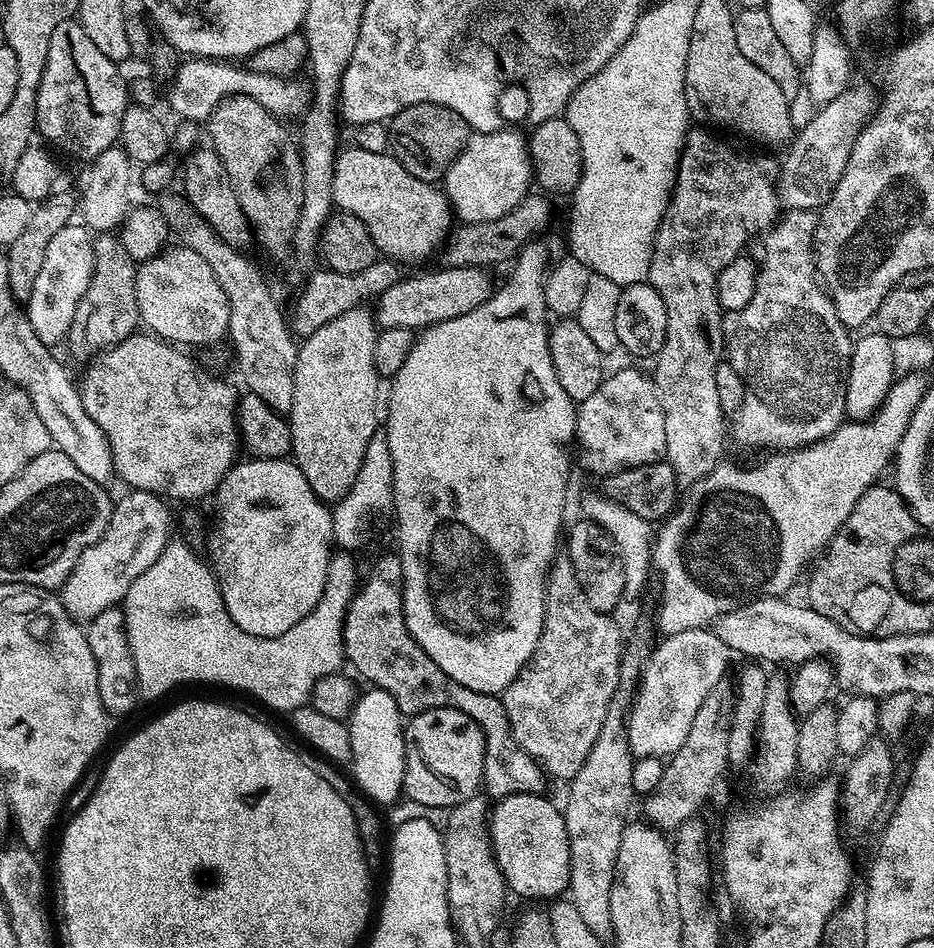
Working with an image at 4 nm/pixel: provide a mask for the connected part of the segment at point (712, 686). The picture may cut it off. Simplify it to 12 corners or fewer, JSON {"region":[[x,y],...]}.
{"region":[[708,628],[651,649],[626,713],[636,758],[678,751],[730,650]]}

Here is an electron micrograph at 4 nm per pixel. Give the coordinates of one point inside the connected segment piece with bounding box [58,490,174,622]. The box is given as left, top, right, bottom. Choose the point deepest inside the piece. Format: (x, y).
(140, 528)

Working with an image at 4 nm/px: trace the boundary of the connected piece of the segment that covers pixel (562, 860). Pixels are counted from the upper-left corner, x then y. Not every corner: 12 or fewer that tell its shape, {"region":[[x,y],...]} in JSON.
{"region":[[541,793],[497,799],[488,831],[511,893],[567,891],[564,813]]}

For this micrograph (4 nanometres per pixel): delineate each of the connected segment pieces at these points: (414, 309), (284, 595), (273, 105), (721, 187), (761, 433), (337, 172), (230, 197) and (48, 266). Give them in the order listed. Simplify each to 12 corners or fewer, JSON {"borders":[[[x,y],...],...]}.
{"borders":[[[487,267],[405,275],[375,301],[380,328],[423,330],[492,297]],[[291,459],[233,464],[210,564],[274,638],[322,598],[332,508]],[[188,58],[168,104],[204,122],[226,96],[249,96],[277,118],[299,117],[296,78]],[[684,140],[647,283],[680,486],[725,459],[720,272],[781,207],[777,161]],[[785,211],[738,313],[730,436],[804,448],[845,423],[853,333]],[[343,149],[332,202],[381,257],[426,259],[454,228],[443,187]],[[215,151],[185,157],[182,195],[218,238],[254,244],[238,195]],[[93,233],[54,234],[26,301],[43,344],[69,335],[94,274]]]}

